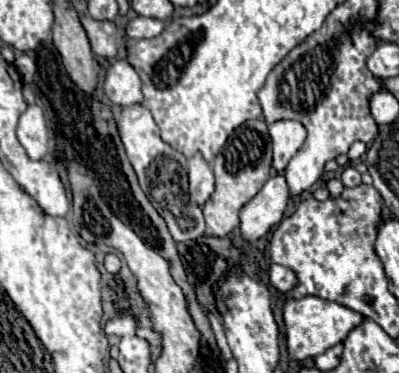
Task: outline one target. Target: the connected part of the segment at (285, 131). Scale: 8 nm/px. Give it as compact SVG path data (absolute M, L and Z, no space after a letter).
M280 120L268 126L270 138L272 138L272 150L274 150L274 160L272 168L276 172L284 172L288 166L290 158L300 150L300 146L306 140L306 130L300 122L294 120Z

